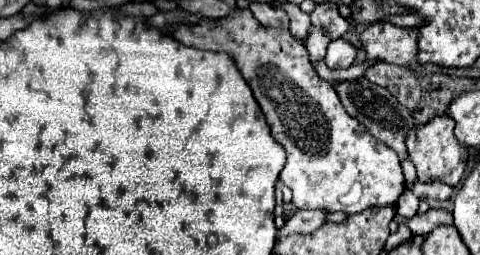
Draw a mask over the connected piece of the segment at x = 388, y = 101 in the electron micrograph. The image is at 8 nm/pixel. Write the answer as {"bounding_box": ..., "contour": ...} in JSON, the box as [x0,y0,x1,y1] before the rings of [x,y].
{"bounding_box":[333,78,415,160],"contour":[[[367,78],[335,82],[333,86],[341,98],[341,104],[353,118],[357,118],[379,142],[383,142],[391,150],[395,150],[401,160],[407,158],[405,140],[407,140],[407,132],[415,126],[415,120],[413,120],[411,112],[403,104],[399,104],[395,96],[391,96],[391,92],[387,92],[385,88],[381,88],[377,84],[371,84]]]}

